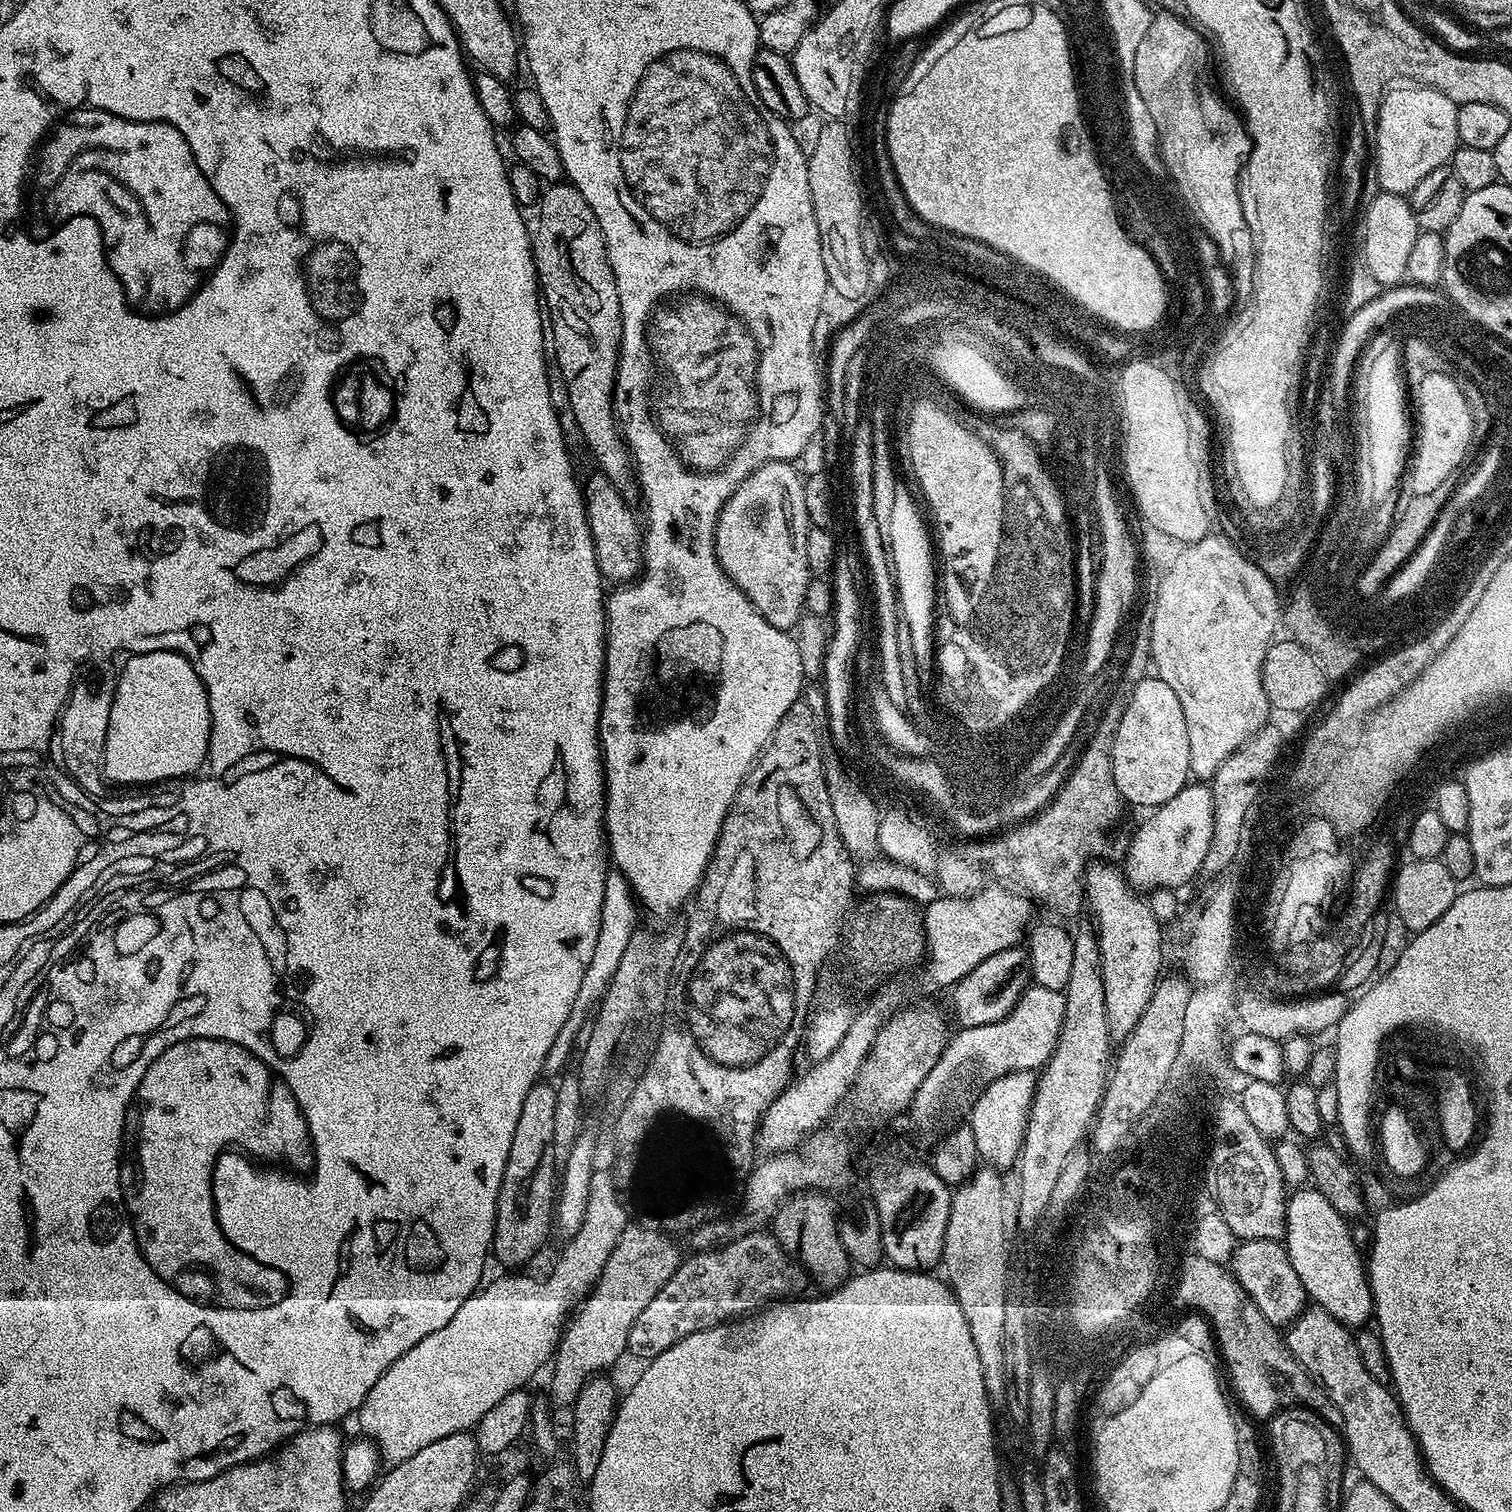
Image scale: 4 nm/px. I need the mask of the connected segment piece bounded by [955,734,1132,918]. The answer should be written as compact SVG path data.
M1090 734L1087 743L1080 758L1077 757L1075 766L1071 769L1060 792L1043 811L1009 827L1001 834L992 836L987 844L966 844L962 840L955 843L955 848L975 857L975 862L981 860L995 879L1006 882L1016 880L1029 897L1035 901L1040 900L1044 905L1050 906L1054 911L1068 918L1084 908L1086 900L1084 873L1087 869L1101 866L1120 868L1121 859L1125 857L1131 844L1132 828L1127 825L1127 820L1122 818L1126 804L1113 778L1114 736Z

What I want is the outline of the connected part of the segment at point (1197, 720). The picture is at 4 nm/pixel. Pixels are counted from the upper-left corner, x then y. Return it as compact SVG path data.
M1209 534L1200 540L1195 540L1193 544L1184 546L1179 560L1176 560L1176 568L1172 568L1172 573L1168 573L1168 578L1164 580L1162 585L1154 588L1156 605L1150 611L1153 628L1151 663L1154 665L1154 672L1156 670L1155 675L1158 679L1166 682L1166 686L1170 686L1170 690L1174 690L1178 702L1182 702L1182 714L1186 714L1186 734L1190 734L1191 775L1197 781L1211 781L1212 776L1218 770L1218 766L1222 762L1226 762L1226 758L1230 758L1230 754L1239 750L1259 728L1269 723L1270 705L1264 693L1260 671L1268 653L1268 645L1273 643L1274 637L1277 635L1277 633L1275 634L1276 624L1278 628L1282 620L1282 600L1276 597L1276 588L1277 585L1274 581L1254 561L1249 560L1246 555L1241 553L1224 534L1219 534L1219 536Z

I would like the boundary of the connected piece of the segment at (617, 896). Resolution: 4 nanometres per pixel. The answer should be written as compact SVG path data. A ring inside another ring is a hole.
M609 869L606 885L603 887L602 922L599 926L598 943L594 946L593 957L590 958L586 975L582 978L570 1015L562 1024L562 1029L558 1030L558 1035L554 1038L553 1045L550 1046L550 1052L546 1054L543 1073L547 1077L556 1078L552 1076L558 1075L567 1064L580 1032L582 1031L582 1034L585 1031L592 1013L602 1001L614 974L616 974L622 955L630 943L630 938L638 929L638 910L640 911L640 908L635 898L635 892L629 885L628 879L619 869Z

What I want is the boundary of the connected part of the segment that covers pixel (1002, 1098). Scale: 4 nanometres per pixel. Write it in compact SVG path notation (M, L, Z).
M1035 1071L1011 1072L984 1087L980 1097L970 1109L970 1123L976 1151L985 1165L1005 1170L1017 1163L1020 1148L1024 1145L1024 1131L1028 1125L1028 1110L1032 1107L1032 1095L1036 1093Z

